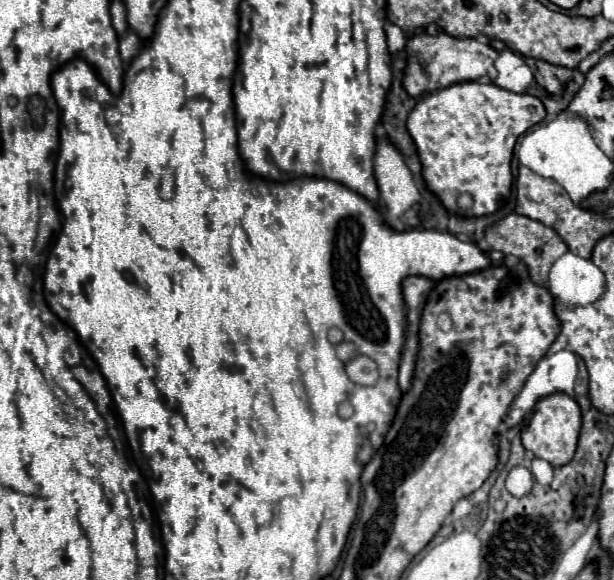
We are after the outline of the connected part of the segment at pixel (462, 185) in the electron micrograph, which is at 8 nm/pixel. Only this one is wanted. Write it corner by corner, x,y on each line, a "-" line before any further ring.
454,84
420,100
408,116
408,132
416,142
422,178
450,214
458,214
456,196
470,194
474,206
464,216
488,216
512,192
512,150
520,134
546,116
544,104
532,94
516,94
496,84

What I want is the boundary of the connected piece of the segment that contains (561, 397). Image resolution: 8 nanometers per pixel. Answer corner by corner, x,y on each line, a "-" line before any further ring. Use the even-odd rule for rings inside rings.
556,392
536,402
528,424
522,430
522,444
526,450
534,452
534,456
548,460
552,466
564,466
572,460
576,452
578,436
580,436
580,406
570,394

